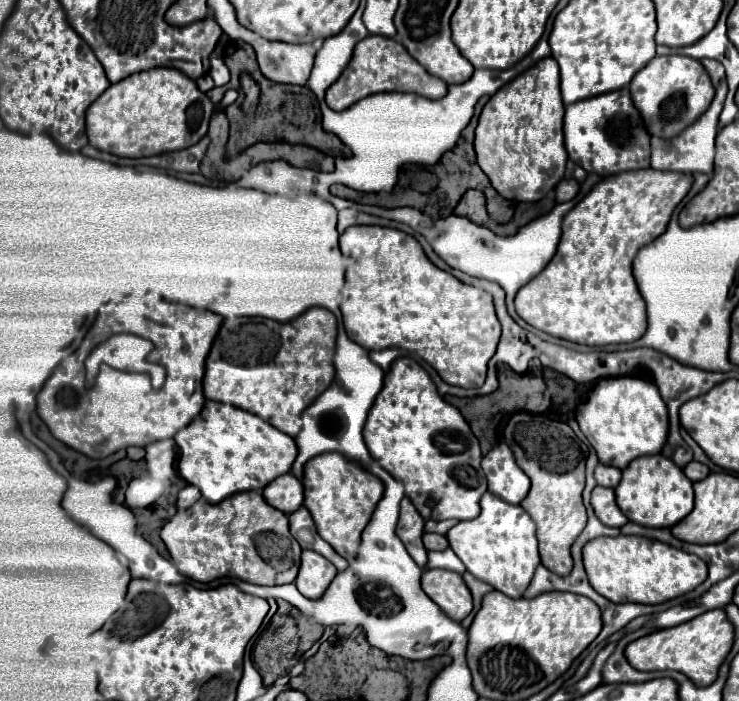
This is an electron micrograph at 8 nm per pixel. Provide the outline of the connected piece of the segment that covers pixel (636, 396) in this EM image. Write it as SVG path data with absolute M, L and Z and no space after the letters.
M615 376L599 380L575 414L581 432L595 448L599 462L625 468L633 458L661 452L667 438L667 406L653 382L635 376Z

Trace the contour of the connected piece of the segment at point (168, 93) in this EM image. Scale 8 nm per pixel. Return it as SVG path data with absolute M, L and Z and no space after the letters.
M151 68L147 72L137 72L131 74L127 80L111 84L91 104L91 108L87 108L87 138L91 146L127 158L141 158L141 156L183 150L197 144L197 140L205 136L213 112L215 104L203 92L199 92L197 84L189 76L183 76L183 72L173 68Z

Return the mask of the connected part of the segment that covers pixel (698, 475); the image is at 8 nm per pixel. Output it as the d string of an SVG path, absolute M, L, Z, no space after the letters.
M689 462L685 468L683 468L683 472L687 474L687 478L689 480L693 480L693 482L697 482L697 480L701 480L701 478L705 478L707 474L709 474L709 468L705 466L705 464L701 464L701 462Z

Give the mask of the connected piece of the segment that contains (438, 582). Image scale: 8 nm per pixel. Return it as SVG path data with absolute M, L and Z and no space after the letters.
M425 570L421 576L421 588L455 622L461 622L473 608L469 588L455 572Z

